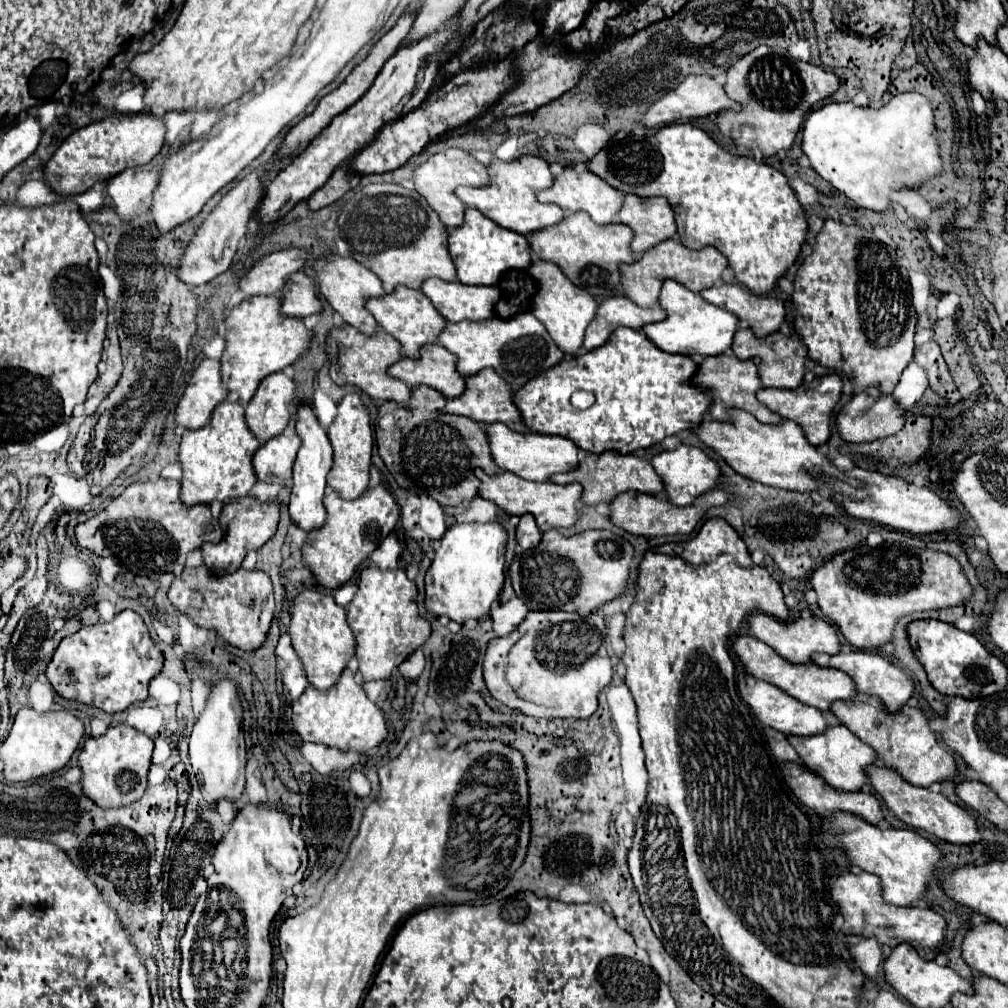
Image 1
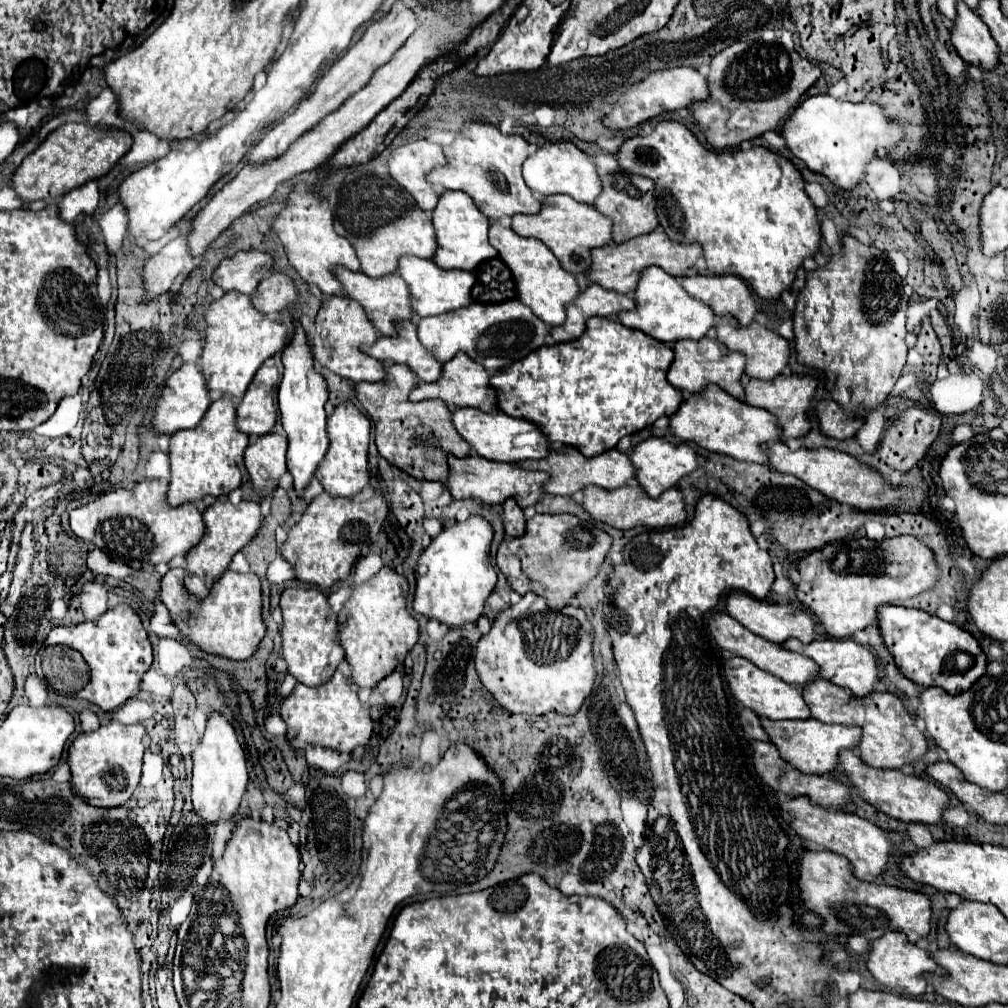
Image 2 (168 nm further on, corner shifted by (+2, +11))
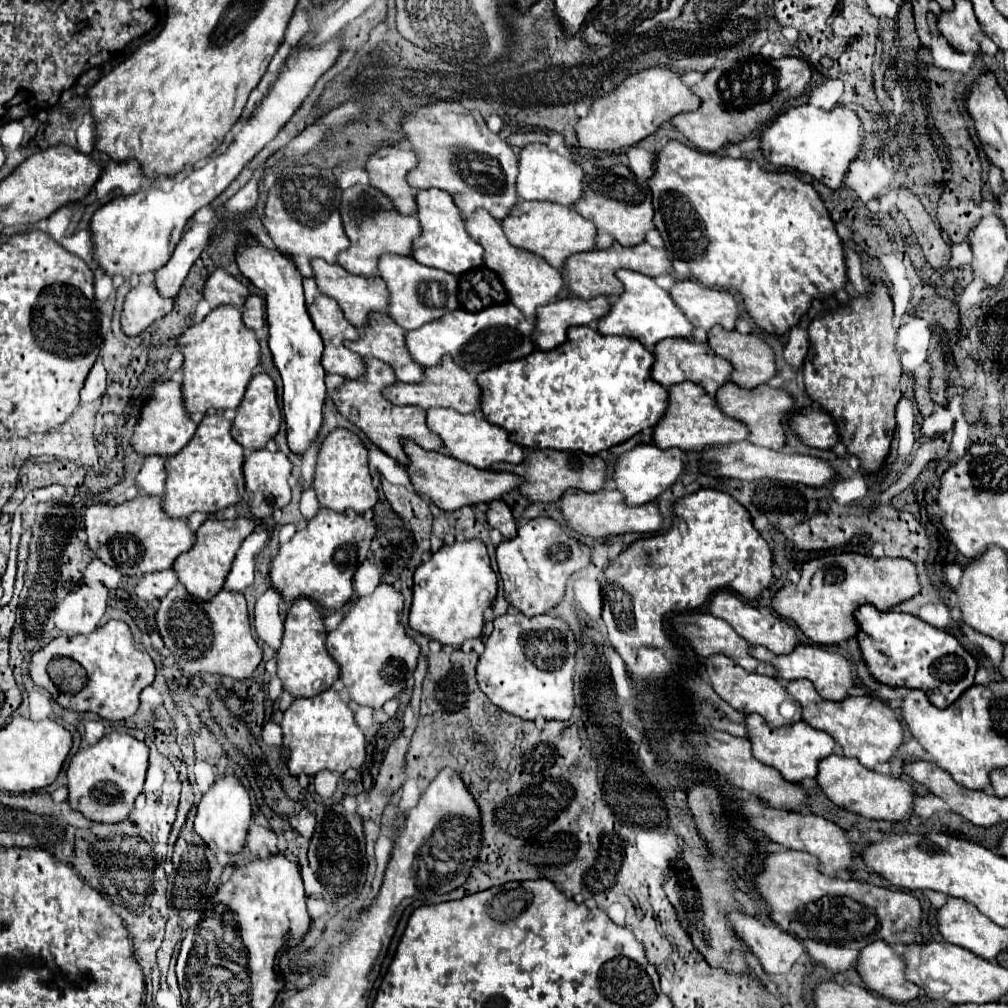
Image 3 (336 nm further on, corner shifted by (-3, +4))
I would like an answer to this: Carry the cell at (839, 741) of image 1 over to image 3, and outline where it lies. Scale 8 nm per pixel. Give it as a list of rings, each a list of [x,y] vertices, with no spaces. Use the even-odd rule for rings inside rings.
[[[747,714],[745,716],[745,728],[747,728],[747,740],[751,742],[753,756],[779,770],[779,774],[787,782],[799,782],[803,778],[815,778],[817,774],[817,762],[837,750],[835,740],[829,738],[829,734],[817,732],[815,728],[807,726],[805,722],[795,722],[783,728],[769,728],[759,714]]]

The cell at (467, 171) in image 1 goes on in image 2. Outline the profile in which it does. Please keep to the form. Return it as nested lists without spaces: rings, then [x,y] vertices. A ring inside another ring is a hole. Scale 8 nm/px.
[[[420,139],[396,147],[390,157],[388,169],[390,175],[398,183],[402,183],[402,187],[406,187],[410,195],[414,195],[416,203],[424,211],[432,211],[438,205],[440,193],[428,183],[426,177],[434,167],[442,165],[446,165],[446,155],[442,145]]]

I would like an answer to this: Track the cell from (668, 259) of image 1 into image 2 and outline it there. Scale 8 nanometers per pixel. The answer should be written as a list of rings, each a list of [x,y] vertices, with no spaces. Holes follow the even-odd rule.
[[[652,231],[648,235],[640,235],[620,245],[598,247],[594,251],[594,267],[590,267],[590,279],[606,289],[614,289],[620,293],[632,293],[640,281],[644,269],[656,265],[674,277],[686,277],[686,273],[694,267],[694,263],[702,257],[702,247],[698,243],[676,243],[664,235],[664,231]]]

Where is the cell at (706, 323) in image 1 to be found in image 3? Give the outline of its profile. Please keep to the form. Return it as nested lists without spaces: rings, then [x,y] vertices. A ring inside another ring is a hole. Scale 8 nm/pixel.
[[[617,270],[615,276],[623,282],[625,290],[617,298],[617,302],[611,304],[605,318],[601,316],[597,320],[599,334],[627,336],[627,338],[633,338],[633,340],[641,342],[647,348],[655,346],[663,338],[673,338],[673,336],[689,338],[691,336],[691,332],[693,332],[691,322],[687,322],[687,318],[683,318],[683,312],[675,306],[669,292],[659,288],[653,278],[647,278],[643,274],[635,274],[631,270]]]

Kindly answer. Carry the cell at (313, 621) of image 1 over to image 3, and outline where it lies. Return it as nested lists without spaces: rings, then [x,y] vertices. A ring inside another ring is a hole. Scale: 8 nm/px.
[[[307,598],[295,600],[285,618],[283,644],[277,650],[277,676],[283,684],[283,690],[289,692],[291,696],[311,698],[321,690],[331,688],[331,684],[339,678],[337,662],[325,650],[325,638],[327,638],[327,630],[323,626],[317,608]]]

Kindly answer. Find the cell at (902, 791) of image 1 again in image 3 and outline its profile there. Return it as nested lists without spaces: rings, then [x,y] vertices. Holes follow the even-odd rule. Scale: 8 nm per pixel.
[[[831,754],[823,760],[819,760],[815,782],[835,806],[841,806],[849,812],[863,816],[863,818],[905,820],[913,808],[915,794],[913,794],[911,784],[907,784],[895,776],[877,774],[877,772],[861,766],[853,758],[847,758],[841,754]]]

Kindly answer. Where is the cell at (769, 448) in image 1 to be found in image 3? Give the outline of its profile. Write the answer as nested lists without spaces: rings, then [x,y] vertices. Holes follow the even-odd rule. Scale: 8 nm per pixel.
[[[681,382],[669,388],[669,404],[663,418],[657,422],[653,430],[653,442],[659,448],[681,448],[683,452],[689,450],[701,450],[701,446],[709,444],[731,444],[745,440],[749,430],[745,430],[745,424],[725,416],[715,400],[707,396],[707,392],[701,386],[695,386],[693,382]]]

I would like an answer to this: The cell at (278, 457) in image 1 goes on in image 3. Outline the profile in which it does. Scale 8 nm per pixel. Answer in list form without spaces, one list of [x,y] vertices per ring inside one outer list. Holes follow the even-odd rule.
[[[255,450],[251,452],[243,462],[243,476],[245,476],[245,490],[249,494],[249,510],[255,518],[265,520],[273,514],[275,508],[283,508],[291,500],[291,488],[289,488],[289,474],[291,474],[291,462],[283,452],[269,452],[269,450]]]

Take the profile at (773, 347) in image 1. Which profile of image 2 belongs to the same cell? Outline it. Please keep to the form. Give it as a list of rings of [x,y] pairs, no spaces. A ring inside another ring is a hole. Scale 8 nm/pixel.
[[[724,315],[724,317],[716,317],[716,331],[718,331],[718,341],[722,345],[726,345],[730,351],[742,351],[746,355],[746,373],[754,379],[774,379],[778,377],[786,367],[788,367],[788,359],[790,359],[790,347],[788,341],[780,335],[776,335],[774,331],[758,325],[758,323],[750,323],[748,327],[740,327],[738,321],[732,315]]]

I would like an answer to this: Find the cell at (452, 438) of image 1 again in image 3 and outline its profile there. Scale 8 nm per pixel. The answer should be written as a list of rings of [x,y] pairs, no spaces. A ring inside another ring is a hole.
[[[363,358],[363,362],[365,362],[365,374],[355,378],[355,380],[345,378],[343,386],[339,386],[331,394],[339,414],[343,414],[357,428],[361,428],[375,446],[379,446],[385,454],[395,458],[399,464],[407,464],[407,456],[403,452],[401,438],[411,438],[425,450],[441,448],[439,436],[435,436],[435,434],[431,434],[431,430],[427,430],[425,412],[421,408],[415,408],[415,406],[395,406],[395,404],[391,404],[391,402],[387,402],[383,398],[381,390],[395,382],[393,370],[385,362],[379,362],[377,358]]]

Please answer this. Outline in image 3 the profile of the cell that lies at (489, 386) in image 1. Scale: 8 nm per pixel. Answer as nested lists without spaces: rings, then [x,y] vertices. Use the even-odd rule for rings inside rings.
[[[441,358],[441,362],[437,366],[429,366],[423,370],[423,380],[417,384],[403,384],[403,382],[395,382],[391,386],[387,386],[383,390],[383,396],[393,402],[393,404],[413,404],[419,406],[423,410],[427,408],[453,408],[461,414],[471,414],[471,412],[479,412],[481,410],[481,390],[475,382],[475,378],[471,378],[461,366],[455,366],[455,362],[451,362],[451,358]]]

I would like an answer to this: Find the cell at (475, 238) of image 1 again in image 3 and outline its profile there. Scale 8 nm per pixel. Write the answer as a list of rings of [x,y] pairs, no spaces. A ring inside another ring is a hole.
[[[435,188],[419,190],[415,194],[415,202],[417,202],[417,214],[415,216],[419,218],[421,234],[419,234],[419,238],[413,240],[411,256],[417,262],[431,266],[431,268],[445,270],[449,274],[457,274],[457,276],[467,272],[467,270],[473,270],[475,266],[481,266],[483,248],[477,242],[473,242],[469,238],[469,234],[465,232],[461,212],[447,192],[441,192]]]

